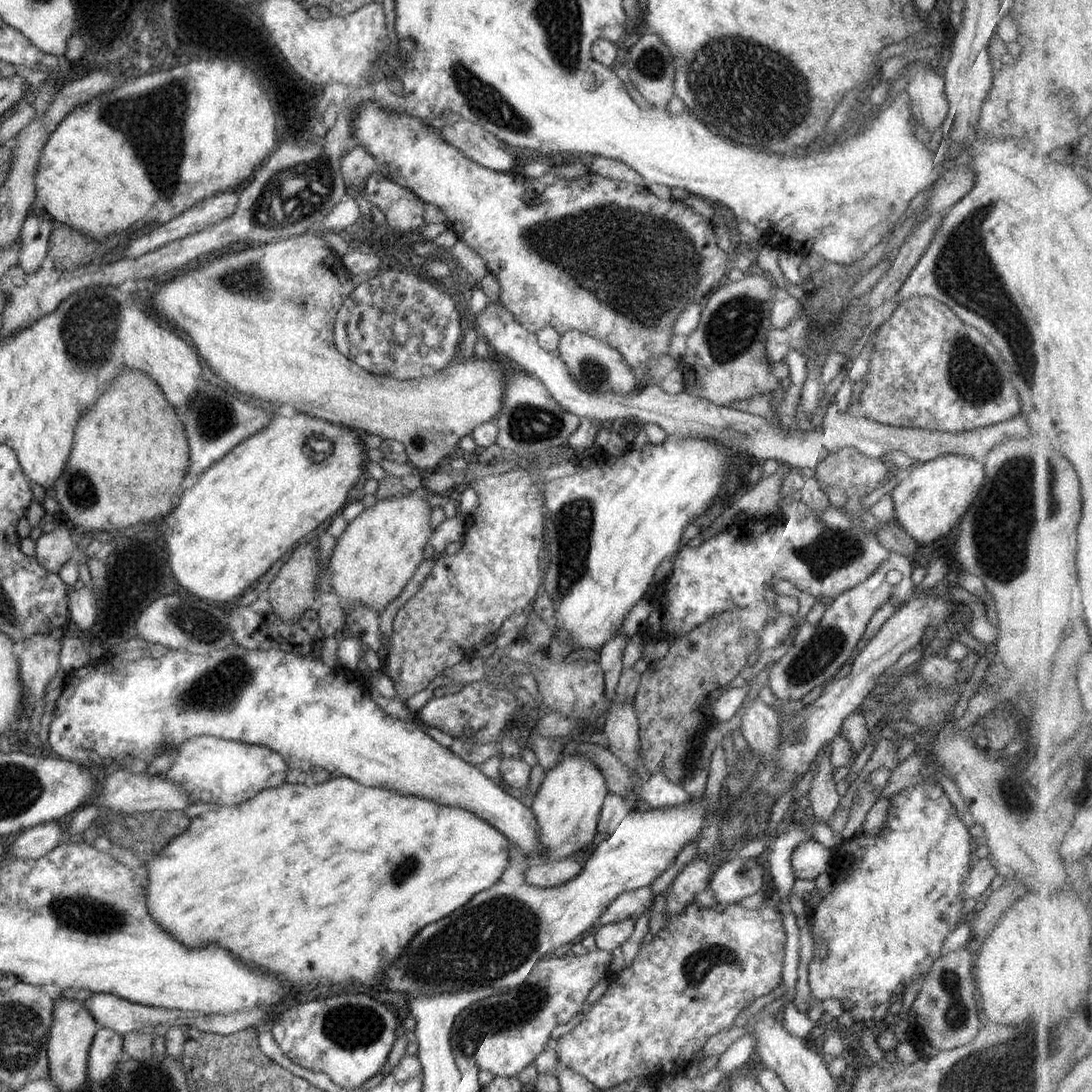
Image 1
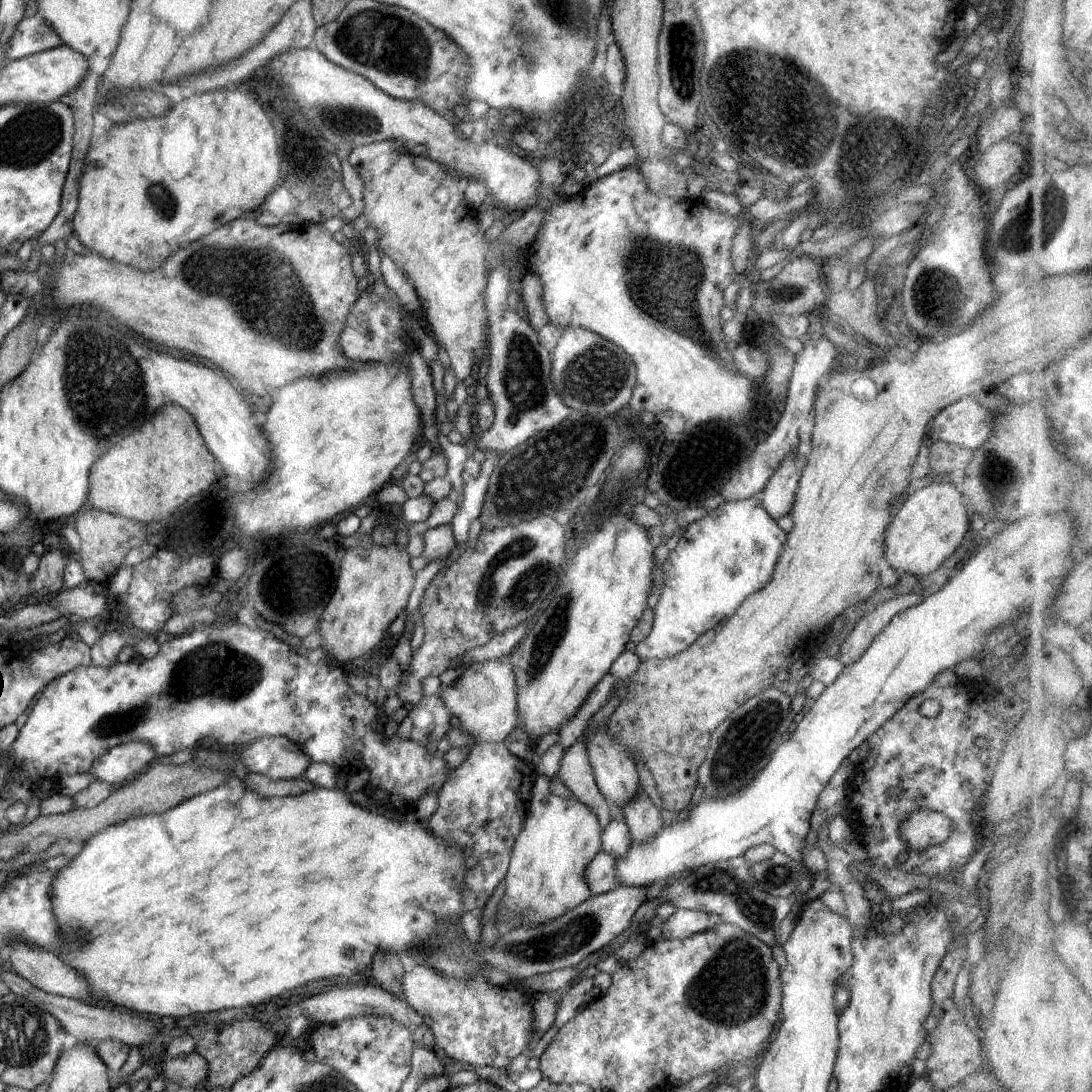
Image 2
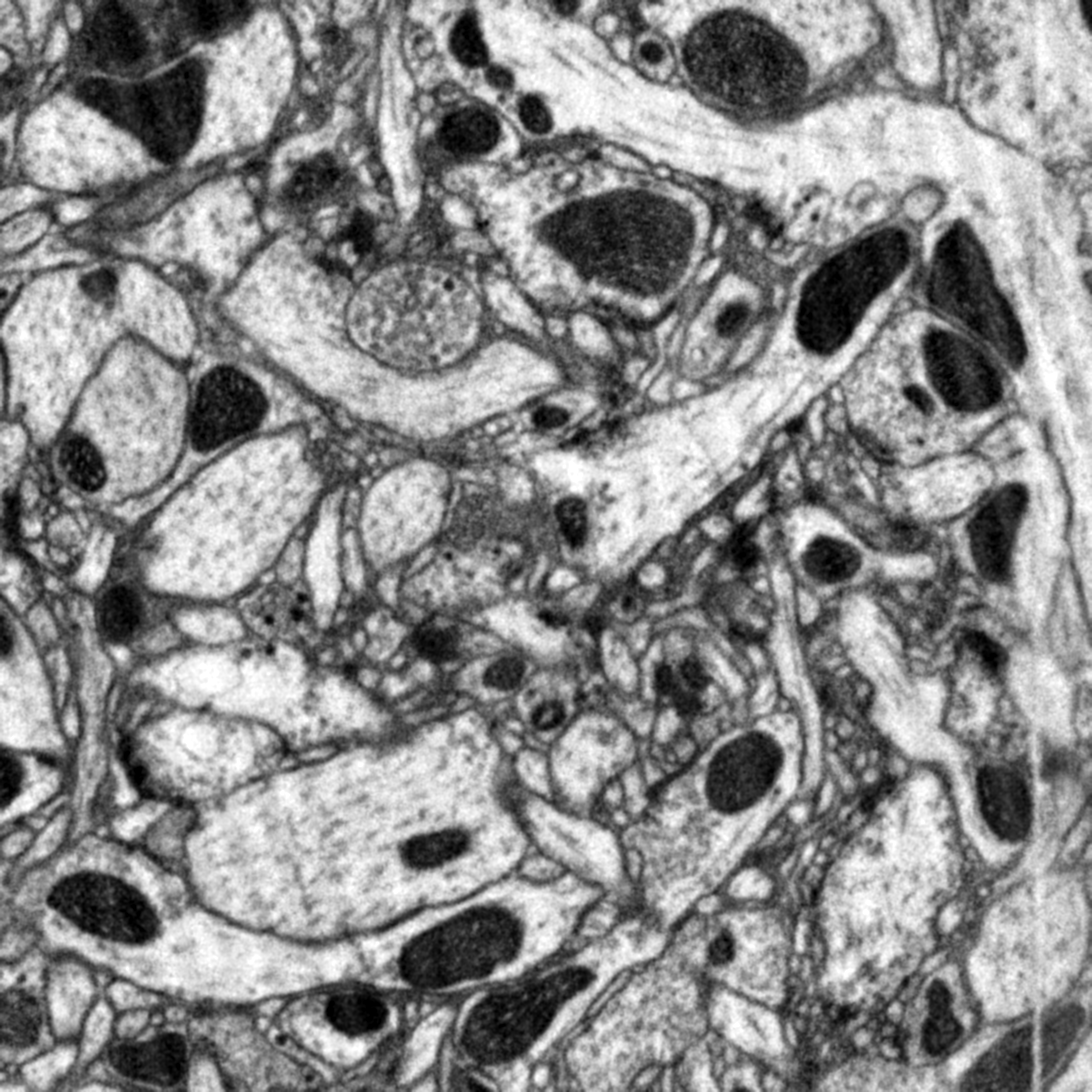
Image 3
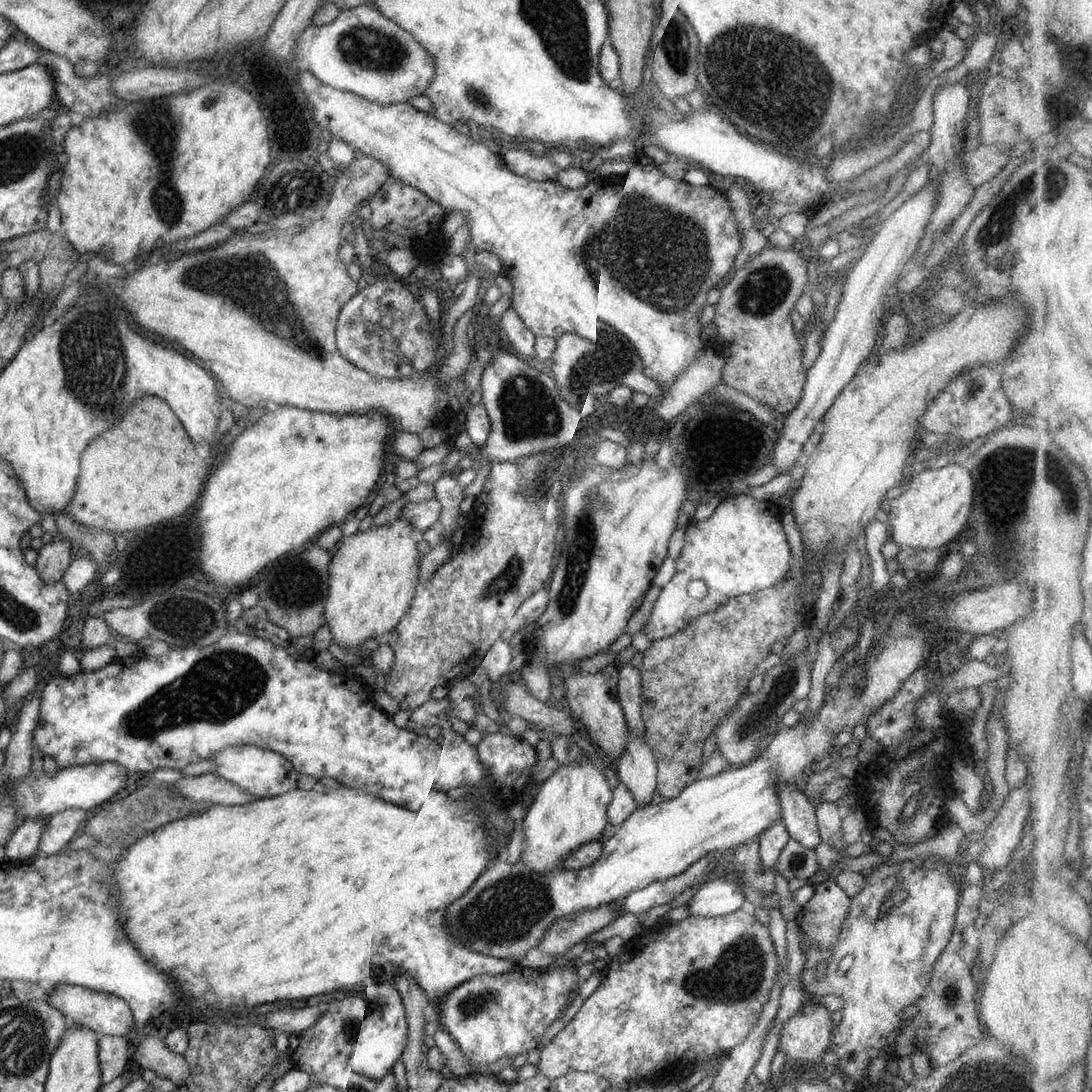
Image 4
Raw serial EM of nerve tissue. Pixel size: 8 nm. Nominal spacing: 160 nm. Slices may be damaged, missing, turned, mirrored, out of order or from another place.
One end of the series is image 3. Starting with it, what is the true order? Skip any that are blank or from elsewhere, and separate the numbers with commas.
3, 1, 4, 2

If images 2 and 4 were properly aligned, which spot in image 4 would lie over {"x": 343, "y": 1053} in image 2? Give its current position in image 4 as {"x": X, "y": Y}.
{"x": 339, "y": 1064}

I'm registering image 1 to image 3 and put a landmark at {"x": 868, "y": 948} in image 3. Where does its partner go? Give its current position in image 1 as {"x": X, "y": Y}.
{"x": 874, "y": 937}

